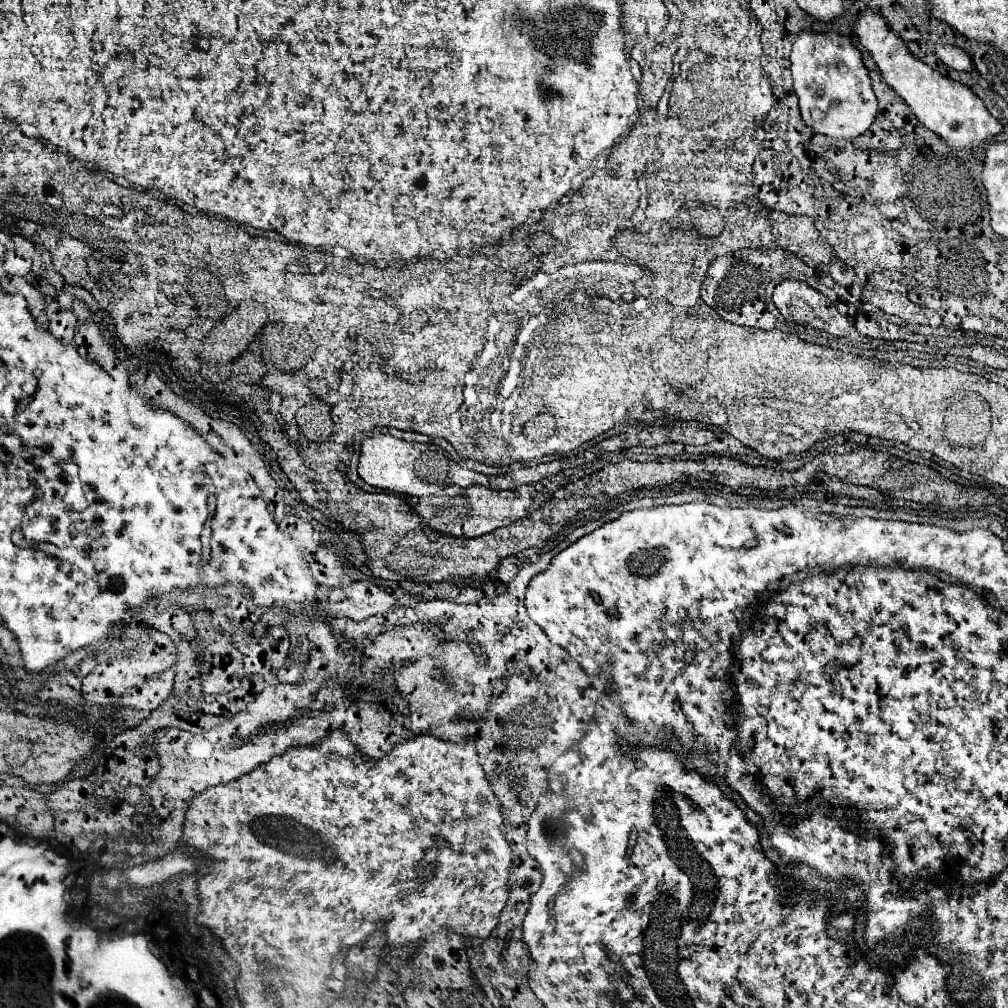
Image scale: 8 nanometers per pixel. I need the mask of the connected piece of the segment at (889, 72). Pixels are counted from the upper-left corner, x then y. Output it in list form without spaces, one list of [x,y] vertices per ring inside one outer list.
[[[861,7],[859,15],[855,17],[853,31],[857,33],[861,45],[873,55],[873,61],[883,73],[885,83],[891,85],[897,95],[911,107],[919,123],[943,137],[947,145],[955,149],[973,149],[1001,133],[1001,123],[987,111],[983,99],[979,99],[967,85],[941,75],[917,59],[907,49],[905,41],[895,35],[895,31],[891,31],[881,13],[873,11],[871,7]]]

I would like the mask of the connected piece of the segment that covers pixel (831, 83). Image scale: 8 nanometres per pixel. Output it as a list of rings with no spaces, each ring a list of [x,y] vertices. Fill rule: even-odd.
[[[813,31],[799,33],[791,51],[791,71],[795,95],[799,97],[801,117],[817,133],[829,135],[833,139],[853,139],[871,127],[877,115],[877,97],[871,87],[869,71],[863,65],[863,55],[849,37],[839,33],[813,33]]]

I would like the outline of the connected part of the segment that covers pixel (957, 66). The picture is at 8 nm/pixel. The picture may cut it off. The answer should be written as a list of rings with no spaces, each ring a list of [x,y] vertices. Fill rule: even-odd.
[[[955,45],[935,47],[935,55],[941,63],[945,63],[947,67],[951,67],[955,71],[971,71],[973,69],[973,57]]]

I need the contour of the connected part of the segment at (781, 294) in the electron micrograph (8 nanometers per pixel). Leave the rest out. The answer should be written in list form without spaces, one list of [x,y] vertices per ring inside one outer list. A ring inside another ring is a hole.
[[[795,279],[781,281],[773,291],[773,303],[781,311],[781,315],[785,317],[787,323],[809,325],[823,333],[849,333],[849,325],[853,325],[845,315],[841,315],[837,311],[837,307],[823,293],[815,291],[813,287],[809,287],[803,281],[795,281]]]

